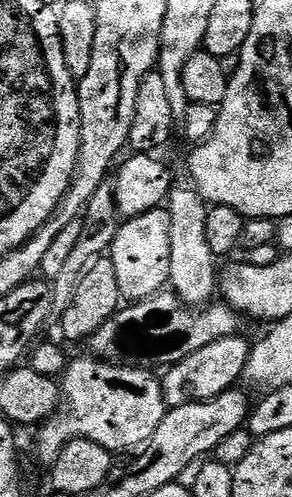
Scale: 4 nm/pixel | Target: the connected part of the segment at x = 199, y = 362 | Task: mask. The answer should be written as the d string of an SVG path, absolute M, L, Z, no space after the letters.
M237 334L218 338L218 342L210 342L210 346L202 346L202 350L194 350L190 358L182 358L182 362L173 364L167 369L160 381L165 405L168 408L177 408L186 406L190 402L218 398L218 394L237 387L241 383L252 350L252 344L244 341L242 337L243 335Z

